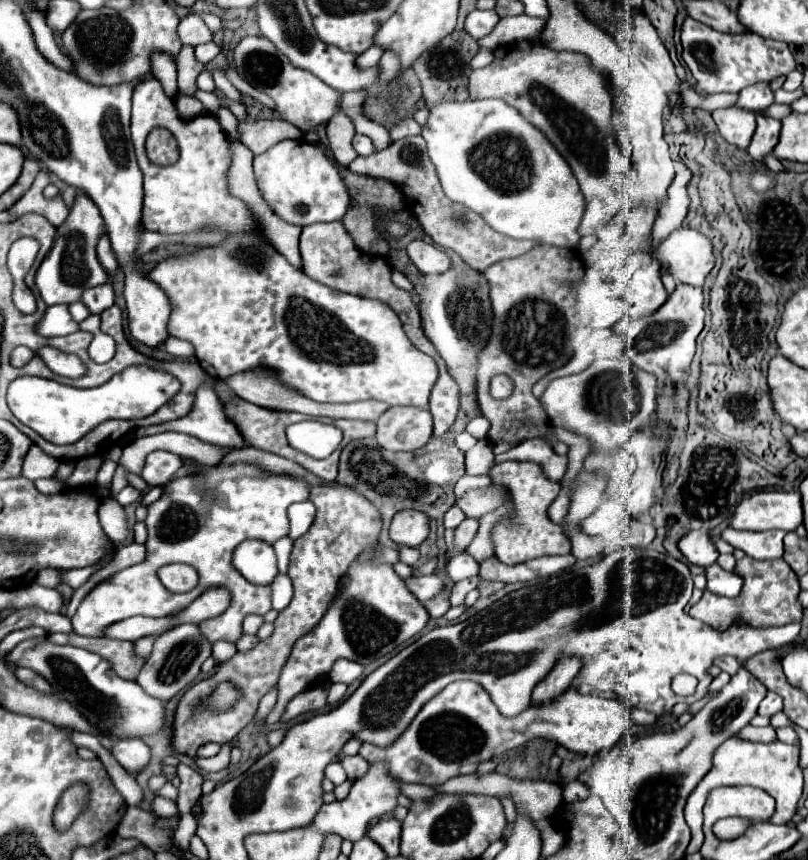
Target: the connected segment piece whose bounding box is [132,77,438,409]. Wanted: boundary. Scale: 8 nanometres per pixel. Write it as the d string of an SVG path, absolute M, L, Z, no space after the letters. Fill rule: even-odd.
M150 77L146 83L140 83L140 87L134 89L132 143L136 149L138 167L144 173L144 229L158 233L184 233L218 227L226 233L226 241L222 245L206 247L190 257L164 261L148 275L166 291L174 303L168 327L170 335L194 345L196 359L210 377L226 379L228 375L252 367L270 367L280 373L280 381L314 401L350 403L362 399L378 399L388 405L414 405L420 409L428 407L428 397L438 379L438 369L432 357L418 351L404 335L398 315L378 299L332 291L330 287L316 283L304 271L294 269L282 255L278 255L266 241L258 237L256 223L252 221L248 207L240 199L232 197L226 189L224 173L230 165L230 153L226 135L212 115L200 115L194 121L182 121L158 79ZM154 127L166 127L174 133L180 145L178 163L158 167L146 159L144 139ZM326 299L336 301L326 307Z

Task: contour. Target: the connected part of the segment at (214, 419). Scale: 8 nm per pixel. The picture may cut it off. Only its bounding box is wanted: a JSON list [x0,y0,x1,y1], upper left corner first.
[136,385,244,449]

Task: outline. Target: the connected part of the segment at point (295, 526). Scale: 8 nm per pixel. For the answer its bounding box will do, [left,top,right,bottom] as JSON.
[290,501,314,539]

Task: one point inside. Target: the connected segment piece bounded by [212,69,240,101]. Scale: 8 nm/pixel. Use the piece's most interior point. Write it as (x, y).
(222, 83)

